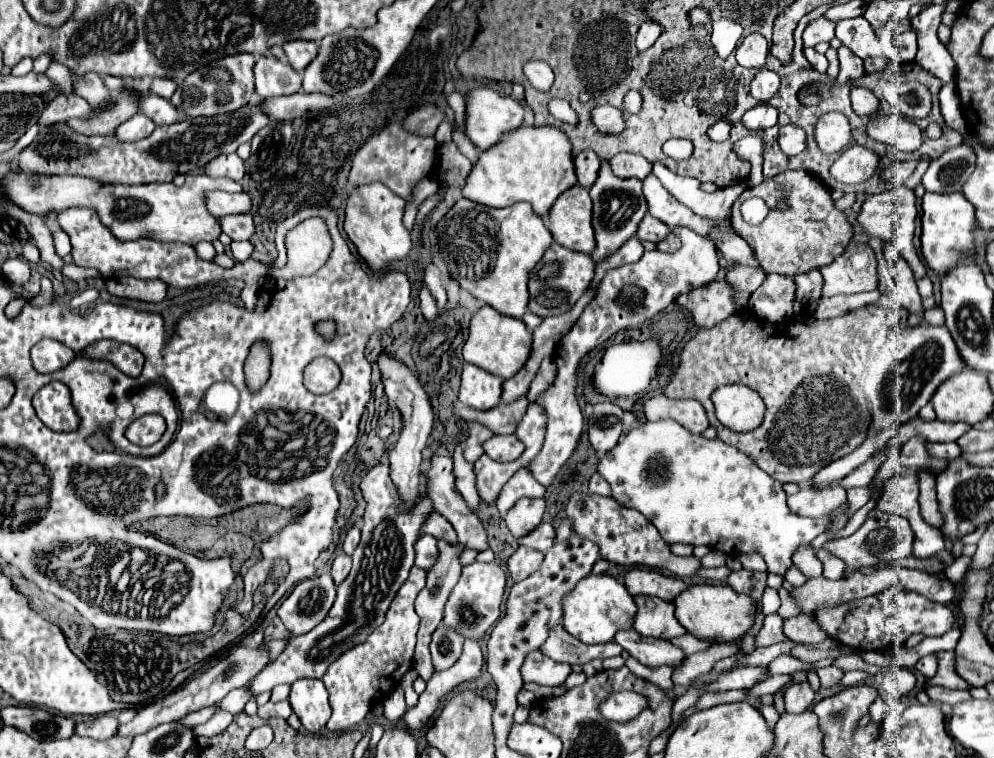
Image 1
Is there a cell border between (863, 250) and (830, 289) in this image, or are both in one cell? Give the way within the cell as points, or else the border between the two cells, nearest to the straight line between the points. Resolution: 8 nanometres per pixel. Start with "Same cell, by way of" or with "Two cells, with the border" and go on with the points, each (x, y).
Same cell, by way of (847, 255)

